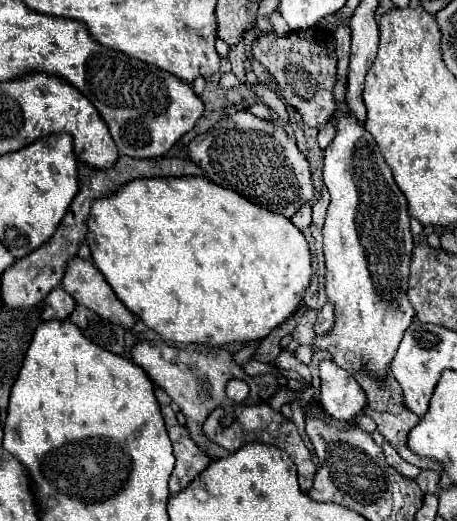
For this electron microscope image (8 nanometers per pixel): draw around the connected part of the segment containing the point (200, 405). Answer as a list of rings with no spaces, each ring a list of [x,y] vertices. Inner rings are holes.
[[[138,342],[134,348],[132,348],[132,360],[146,370],[146,374],[150,376],[150,380],[154,384],[158,384],[180,408],[180,412],[186,416],[186,428],[190,432],[190,438],[202,448],[206,450],[206,454],[210,458],[224,458],[228,456],[230,452],[220,448],[218,444],[210,442],[204,432],[202,432],[202,424],[204,420],[208,418],[208,414],[218,408],[218,406],[224,406],[224,404],[230,404],[224,388],[226,388],[226,382],[232,380],[232,378],[240,378],[240,380],[246,380],[246,384],[250,386],[250,394],[246,398],[246,404],[260,404],[260,402],[268,402],[274,392],[278,390],[278,374],[276,372],[270,372],[270,374],[264,374],[264,376],[246,376],[242,372],[242,366],[234,364],[232,360],[232,354],[226,352],[226,350],[218,350],[216,352],[196,352],[196,350],[178,350],[178,348],[172,348],[164,342]]]

